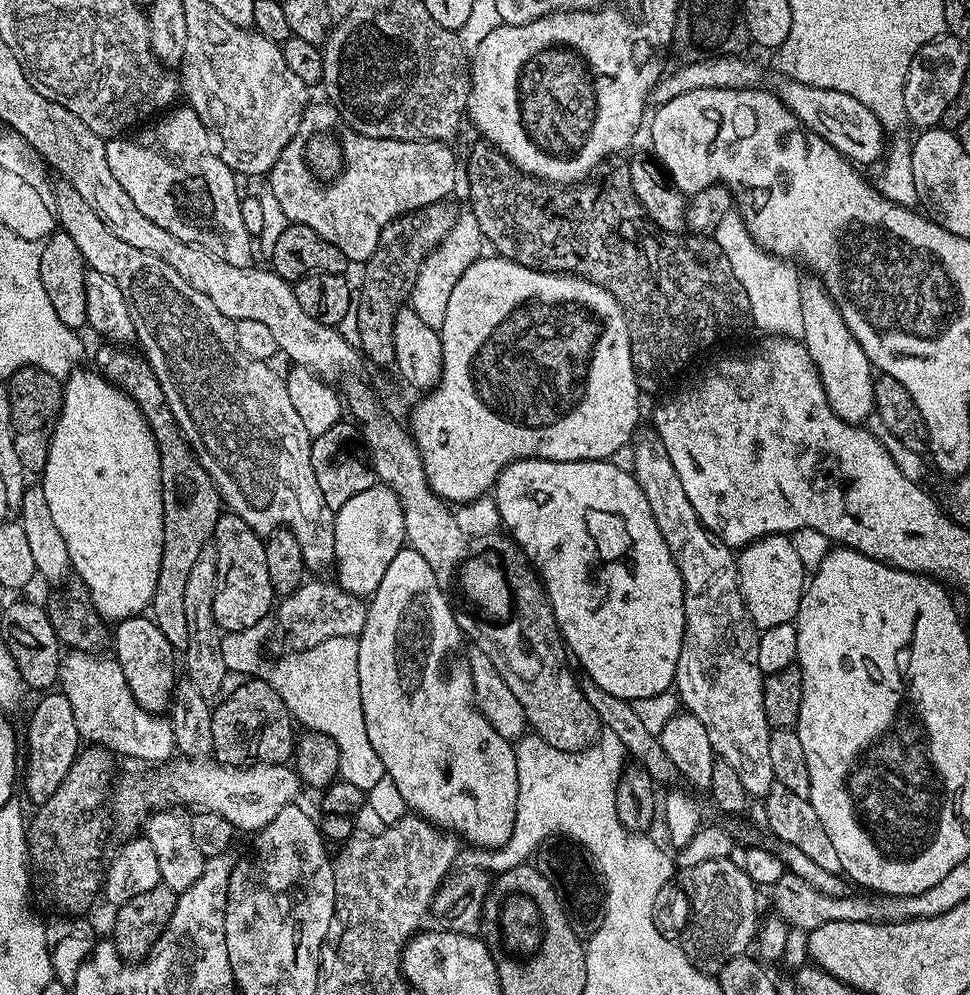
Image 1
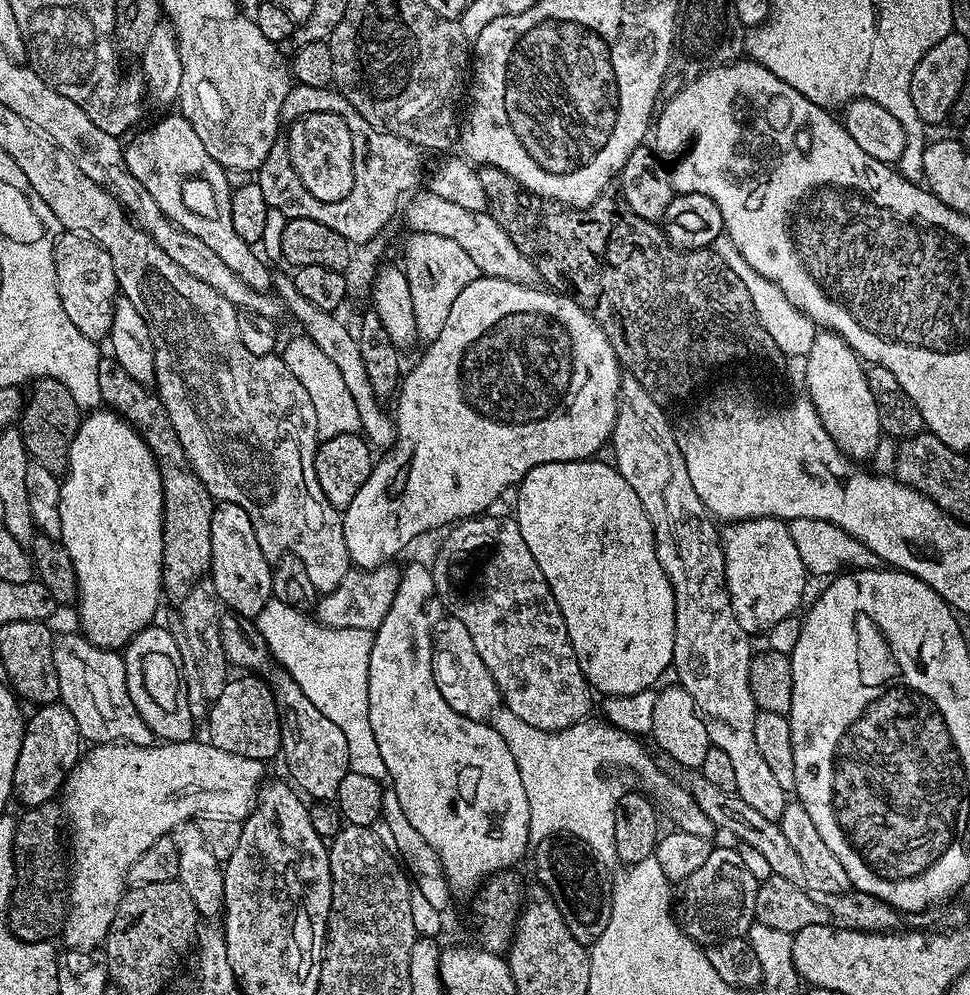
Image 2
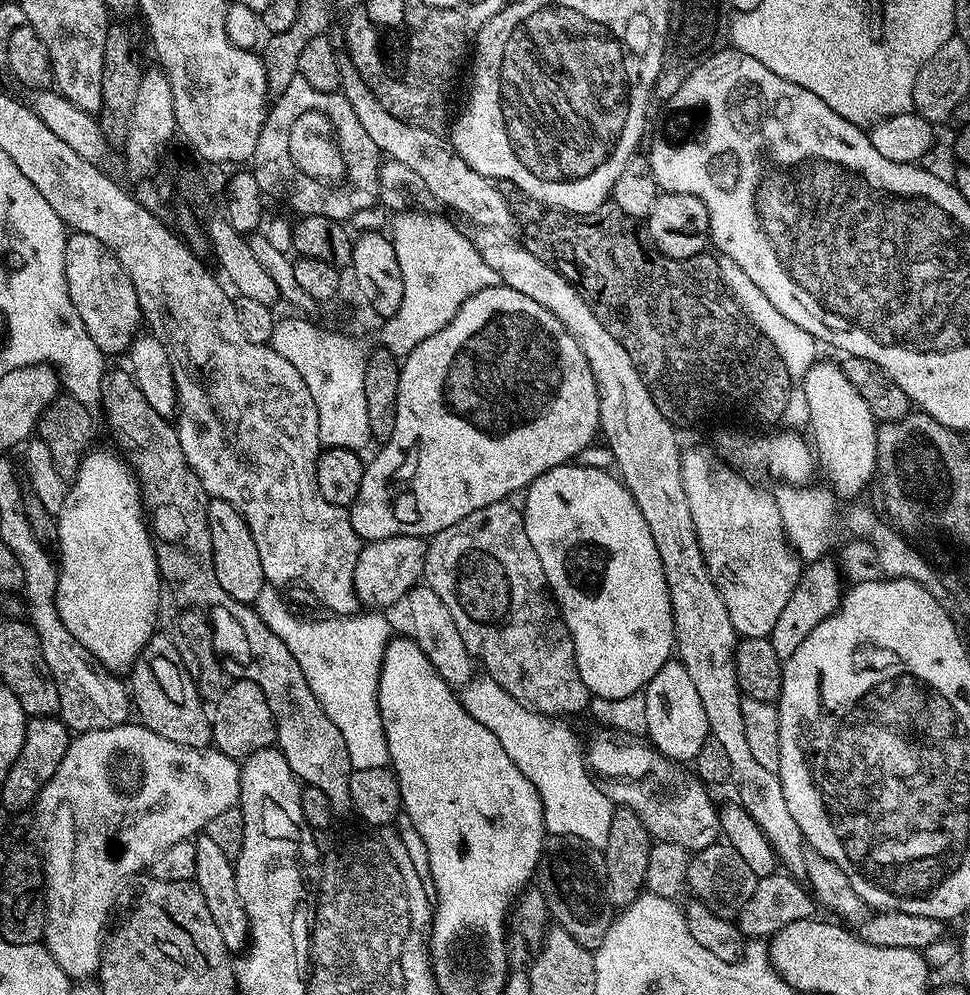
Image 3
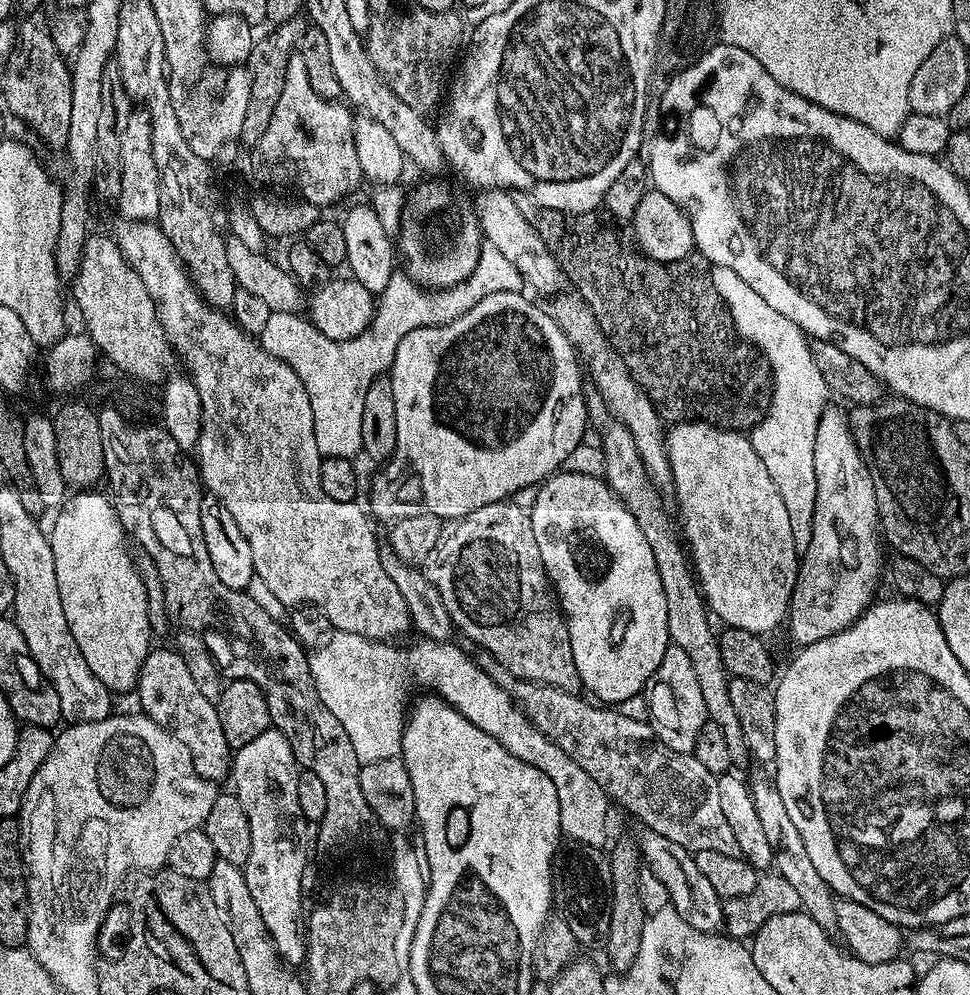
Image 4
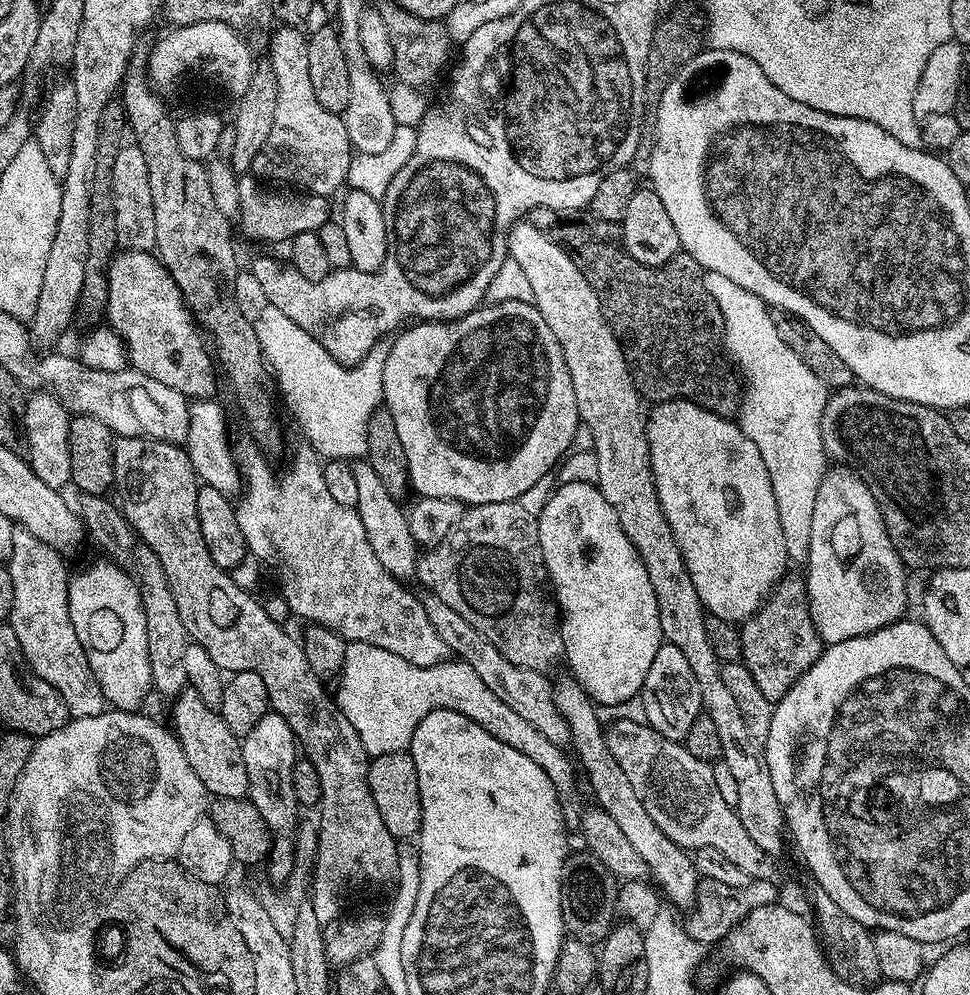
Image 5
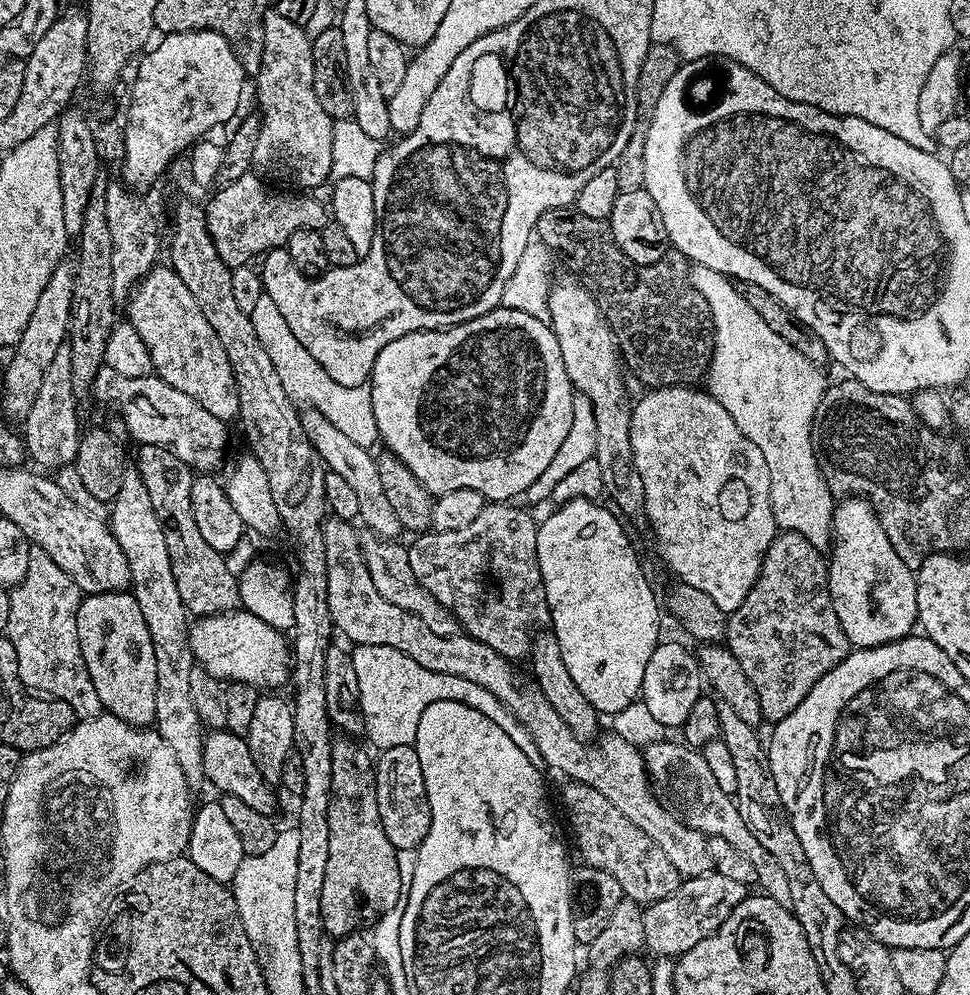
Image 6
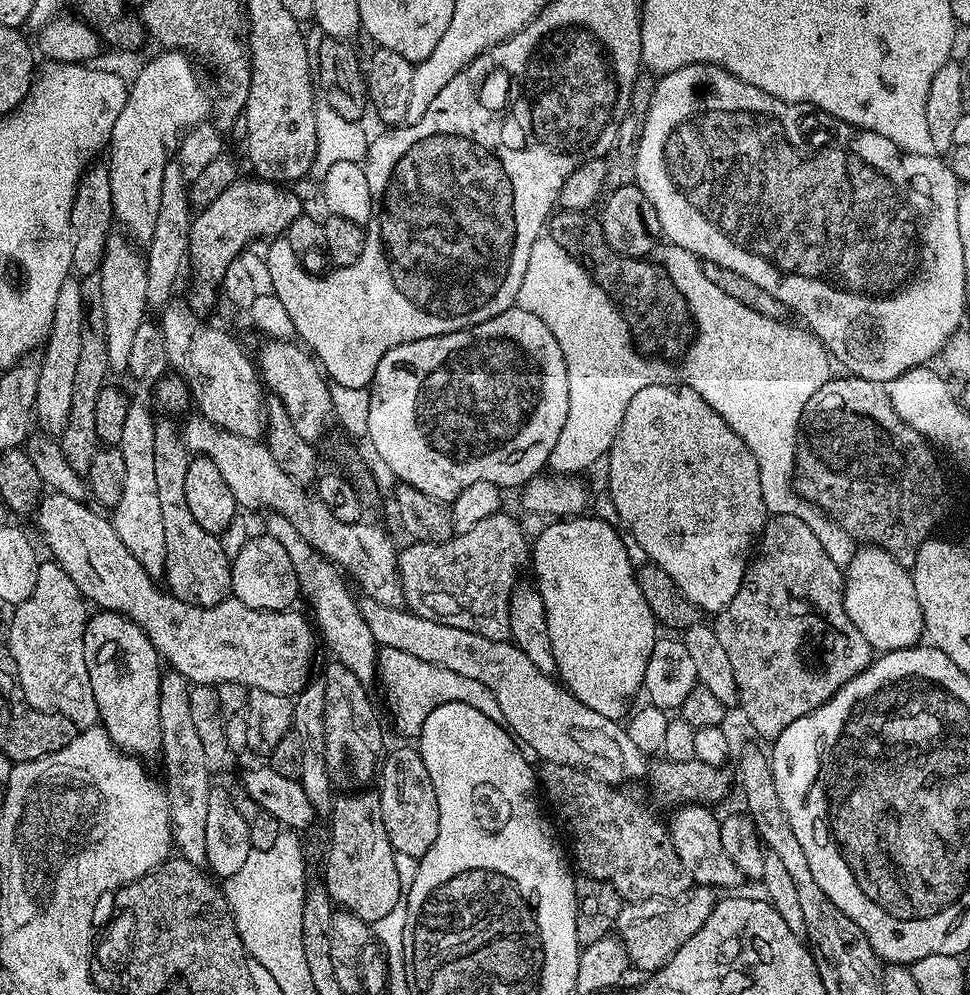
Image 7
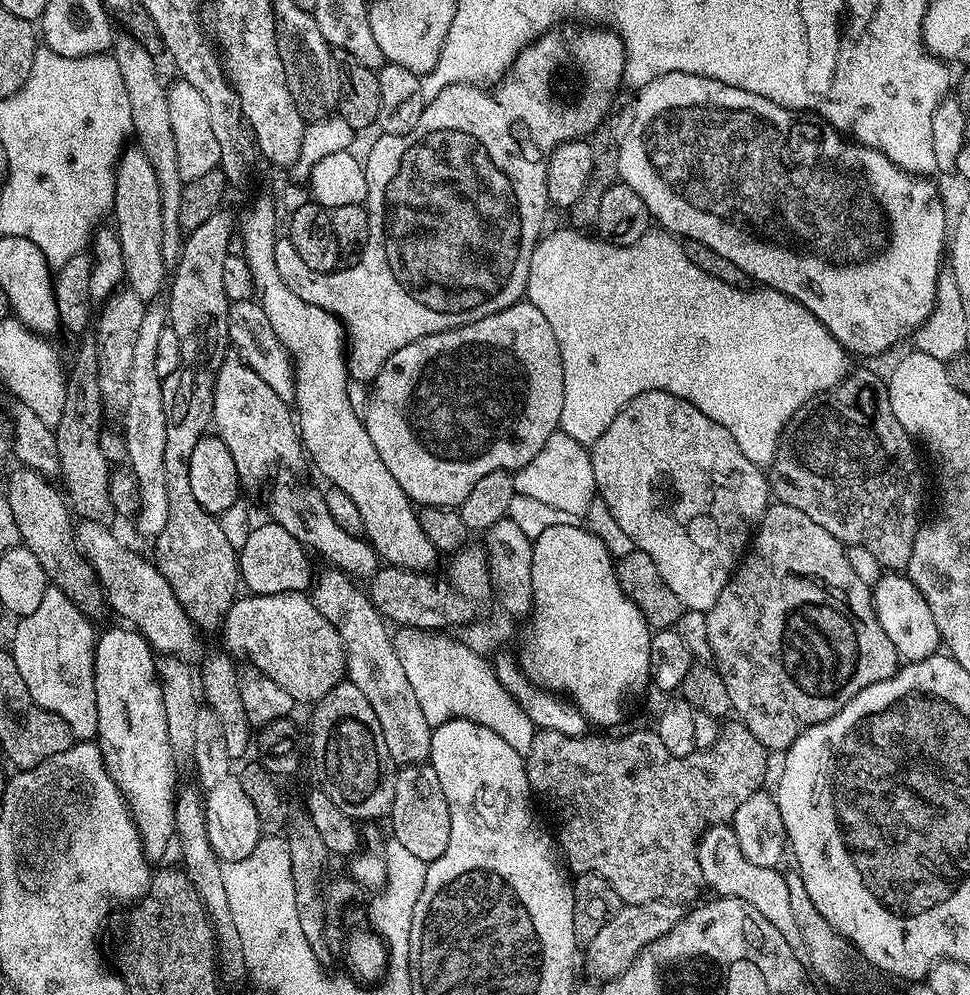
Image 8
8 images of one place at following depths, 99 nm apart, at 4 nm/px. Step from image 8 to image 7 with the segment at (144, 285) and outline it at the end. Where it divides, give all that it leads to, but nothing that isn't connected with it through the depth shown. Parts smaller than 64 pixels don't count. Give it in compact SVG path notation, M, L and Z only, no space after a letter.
M164 50L159 54L161 56L154 57L130 80L128 101L114 122L112 138L106 149L115 223L140 246L146 246L150 238L154 238L164 168L170 162L168 148L175 149L188 129L205 123L214 112L213 97L208 97L192 65L193 57L175 50Z

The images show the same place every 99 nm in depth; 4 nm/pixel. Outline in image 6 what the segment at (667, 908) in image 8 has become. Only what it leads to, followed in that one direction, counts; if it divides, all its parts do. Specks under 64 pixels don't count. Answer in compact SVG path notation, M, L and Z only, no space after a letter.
M715 870L703 876L689 876L681 883L680 891L644 908L644 943L656 958L679 958L690 946L698 946L702 938L714 934L726 918L750 894L749 885L734 882Z

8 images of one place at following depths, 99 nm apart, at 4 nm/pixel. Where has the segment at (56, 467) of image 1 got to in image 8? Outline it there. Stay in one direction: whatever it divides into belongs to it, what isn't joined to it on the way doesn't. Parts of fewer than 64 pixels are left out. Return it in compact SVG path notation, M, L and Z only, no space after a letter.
M128 626L108 628L96 637L94 694L98 702L98 730L94 743L100 748L110 778L120 787L132 821L140 835L144 854L156 862L164 856L176 835L176 763L170 730L166 730L166 706L162 706L157 657L139 632Z

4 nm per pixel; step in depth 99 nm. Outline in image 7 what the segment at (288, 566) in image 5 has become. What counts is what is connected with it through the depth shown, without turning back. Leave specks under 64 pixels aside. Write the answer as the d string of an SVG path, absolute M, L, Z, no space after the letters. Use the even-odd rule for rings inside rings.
M367 598L361 599L359 606L360 613L366 618L366 626L370 626L370 634L374 634L377 645L379 645L380 648L393 648L394 650L402 650L406 654L414 654L414 658L418 658L422 662L430 662L434 666L442 666L446 670L454 670L454 674L462 674L464 678L474 678L478 682L482 682L482 686L486 686L486 690L490 690L490 694L494 694L494 702L498 702L498 710L502 710L502 714L504 715L503 723L507 725L512 735L516 737L521 745L527 746L529 749L532 747L533 750L541 756L541 761L550 764L565 764L571 768L578 768L580 771L588 773L589 776L595 776L597 780L601 780L613 786L624 786L627 780L636 780L643 772L645 775L645 773L649 771L649 761L644 761L647 760L646 754L640 750L638 746L634 746L633 739L630 738L627 727L625 727L621 721L606 718L606 714L598 714L598 710L590 710L590 706L578 702L578 698L574 698L571 692L564 687L563 683L557 682L551 676L542 674L542 670L538 670L538 666L534 666L534 662L530 662L530 658L526 658L526 654L522 654L522 650L518 645L508 640L482 638L482 634L470 634L470 630L458 630L454 626L446 626L445 624L439 624L438 622L427 620L421 616L414 616L404 608L382 608L378 602ZM685 804L677 807L673 812L676 813L673 814L672 821L669 819L666 824L668 836L672 839L674 850L689 877L700 886L717 890L723 890L723 888L739 889L736 887L742 883L742 877L738 866L734 866L730 854L726 854L726 850L722 850L720 820L712 813L715 811L703 804Z

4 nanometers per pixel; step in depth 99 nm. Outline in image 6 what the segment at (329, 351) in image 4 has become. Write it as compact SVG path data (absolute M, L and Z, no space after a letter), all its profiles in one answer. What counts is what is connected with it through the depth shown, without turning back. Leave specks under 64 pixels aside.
M269 296L258 298L250 315L254 322L254 334L258 334L258 342L262 342L270 362L274 362L278 379L282 381L282 387L286 389L286 394L290 394L292 401L322 413L330 418L334 426L338 426L338 430L342 430L342 434L346 434L346 438L350 438L350 442L371 449L372 443L380 440L380 431L374 422L371 387L355 388L334 382L334 378L330 378L330 374L326 374L326 370L322 370L322 366L318 366L318 362L310 358L310 350L306 350L306 346L302 346L302 342L294 338L290 326L286 326L286 318L282 318L278 306L274 306L274 301Z

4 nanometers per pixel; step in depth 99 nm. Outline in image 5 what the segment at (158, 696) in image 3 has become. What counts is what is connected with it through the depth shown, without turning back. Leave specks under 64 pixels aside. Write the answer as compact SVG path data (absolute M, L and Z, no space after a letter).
M190 687L180 692L171 704L171 727L176 740L186 754L186 762L190 762L190 770L198 774L198 782L202 782L209 797L245 799L248 795L248 779L244 760L240 756L242 744L238 737L230 734L230 726L226 726L219 711L206 706L206 702L202 702L202 698Z

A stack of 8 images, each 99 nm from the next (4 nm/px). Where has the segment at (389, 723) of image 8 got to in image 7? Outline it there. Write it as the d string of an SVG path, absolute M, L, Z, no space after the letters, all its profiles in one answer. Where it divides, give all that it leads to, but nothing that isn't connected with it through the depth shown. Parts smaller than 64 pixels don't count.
M269 511L267 515L268 521L265 522L263 531L286 546L290 562L294 562L294 574L300 583L303 599L308 599L312 606L319 635L336 655L333 656L335 663L346 666L346 670L354 670L354 674L364 685L371 685L371 680L375 681L378 676L378 645L374 634L370 634L370 626L366 626L366 618L360 613L357 595L355 597L348 589L341 569L318 550L314 550L314 546L310 546L310 542L306 542L306 538L302 538L302 534L294 530L293 524L282 518L282 514Z

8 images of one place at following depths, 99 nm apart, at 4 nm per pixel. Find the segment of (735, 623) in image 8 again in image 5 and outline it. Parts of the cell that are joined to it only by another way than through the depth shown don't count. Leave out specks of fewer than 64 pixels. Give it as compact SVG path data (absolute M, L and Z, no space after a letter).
M785 575L784 579L768 593L764 604L740 628L742 663L754 674L754 682L766 698L773 702L782 699L790 686L819 658L826 645L818 630L812 625L808 609L808 586L803 575Z

